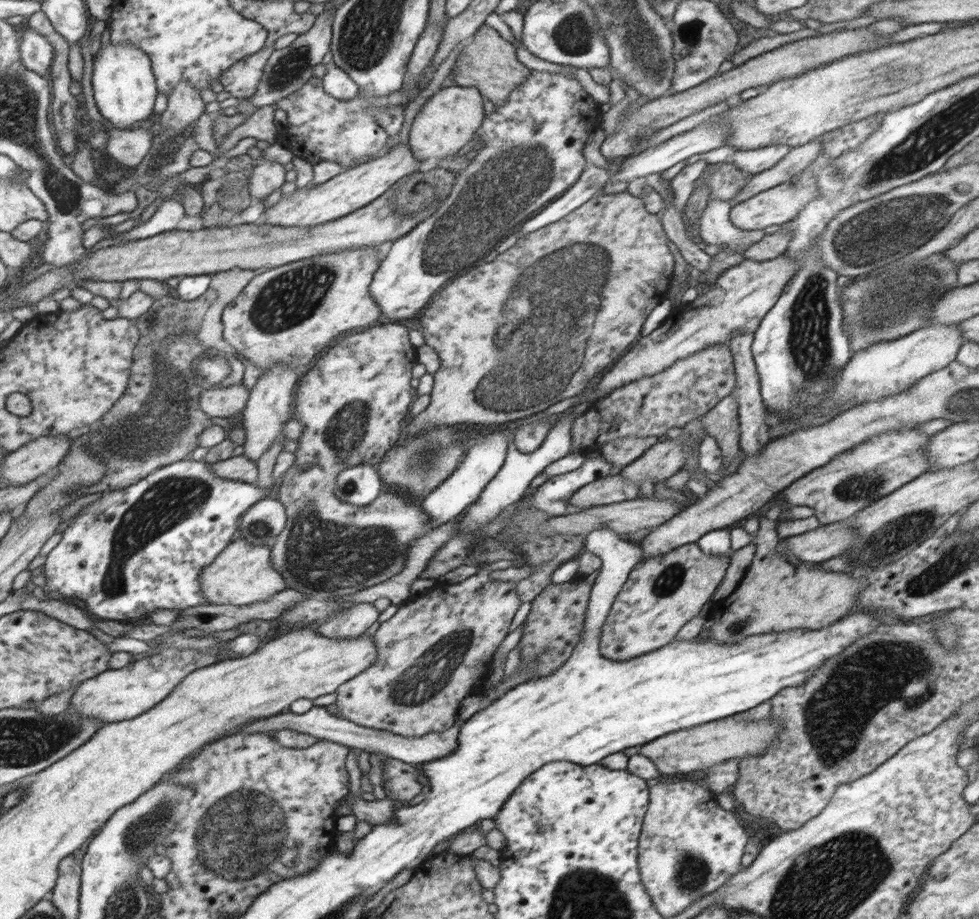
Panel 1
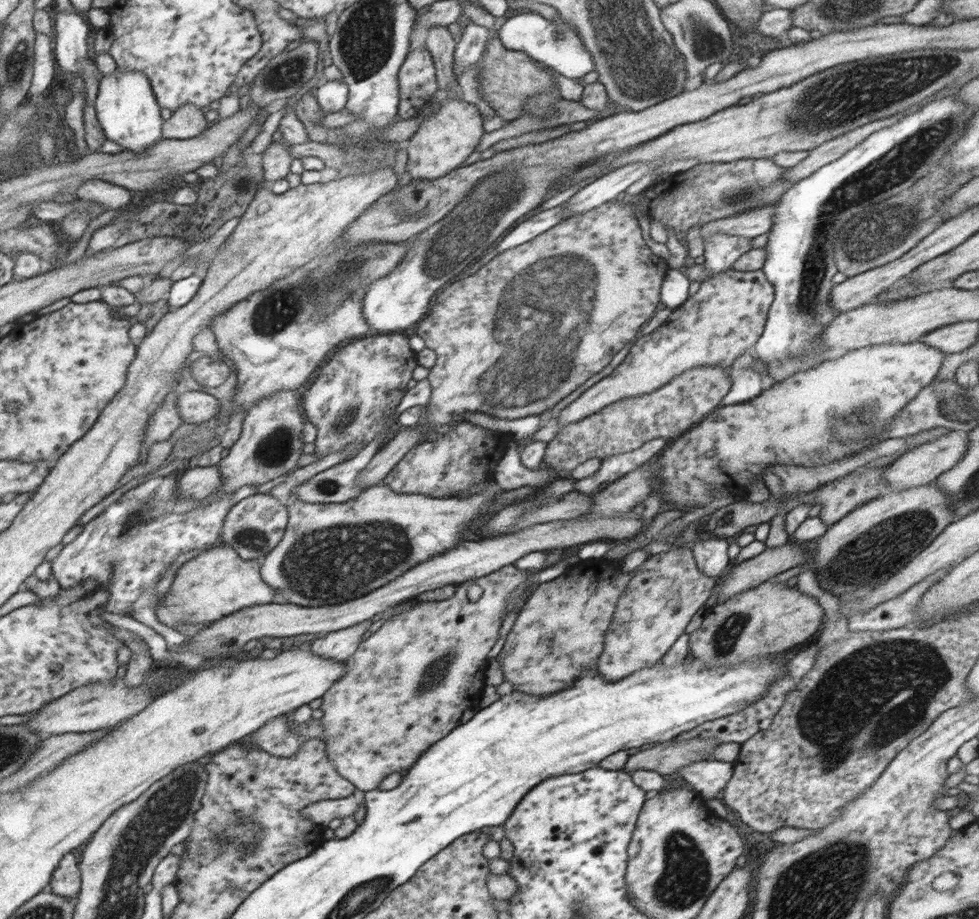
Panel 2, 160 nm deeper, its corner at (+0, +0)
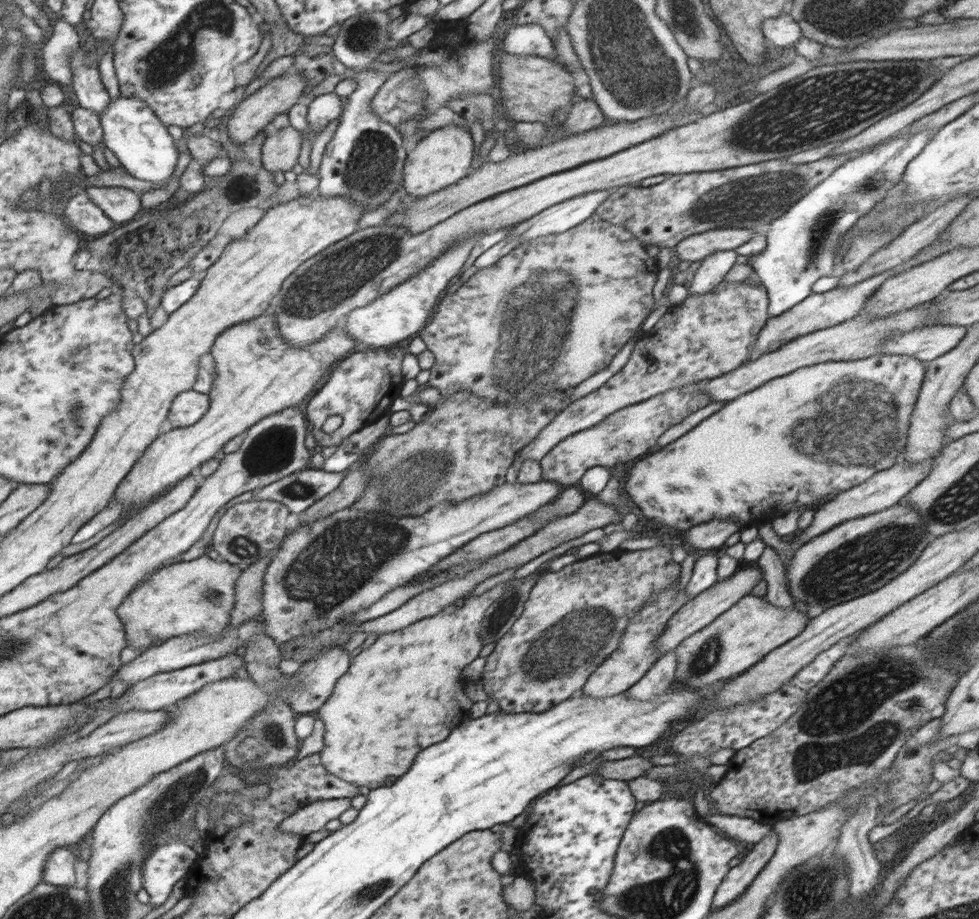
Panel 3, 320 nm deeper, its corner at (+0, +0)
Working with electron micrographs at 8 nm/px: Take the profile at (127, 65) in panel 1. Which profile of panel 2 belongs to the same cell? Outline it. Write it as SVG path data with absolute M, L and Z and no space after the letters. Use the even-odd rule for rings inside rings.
M116 68L112 75L102 77L94 105L96 118L105 137L119 144L124 151L144 153L149 150L164 134L161 106L156 104L156 99L152 83L144 73L134 70L126 70L124 73Z

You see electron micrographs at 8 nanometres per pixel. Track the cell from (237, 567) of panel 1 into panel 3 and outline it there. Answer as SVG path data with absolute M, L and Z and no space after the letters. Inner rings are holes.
M207 554L196 560L180 561L156 571L145 583L135 588L117 608L125 631L128 632L127 646L145 648L163 643L173 637L208 634L216 635L227 626L232 618L233 608L237 602L238 580L242 576L242 569L238 565L230 564L223 559L212 560Z

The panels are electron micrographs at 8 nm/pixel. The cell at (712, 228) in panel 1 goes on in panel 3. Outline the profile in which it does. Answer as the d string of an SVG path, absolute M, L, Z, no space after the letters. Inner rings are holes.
M722 250L707 256L694 274L690 284L690 294L706 294L723 281L728 271L736 264L735 250Z

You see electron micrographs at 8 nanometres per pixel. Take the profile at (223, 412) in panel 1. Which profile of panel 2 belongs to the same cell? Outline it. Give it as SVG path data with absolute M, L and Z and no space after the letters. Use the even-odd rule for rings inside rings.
M183 389L178 396L178 414L183 423L206 423L218 417L220 402L216 397L203 391Z

